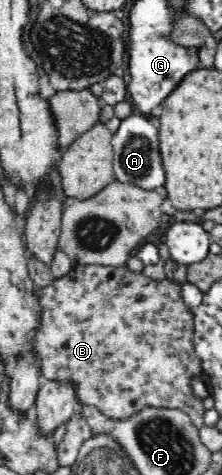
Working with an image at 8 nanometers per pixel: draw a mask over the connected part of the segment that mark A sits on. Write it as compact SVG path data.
M131 114L121 120L111 140L114 150L113 168L117 181L133 184L145 190L157 190L165 184L165 170L161 164L157 134L159 132L151 124L148 116Z

